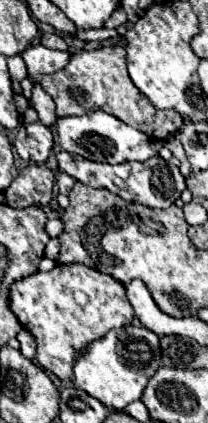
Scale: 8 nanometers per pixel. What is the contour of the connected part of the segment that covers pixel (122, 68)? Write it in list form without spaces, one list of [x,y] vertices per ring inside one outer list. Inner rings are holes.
[[[105,46],[89,52],[81,50],[71,56],[69,64],[63,70],[43,76],[41,86],[55,100],[57,116],[83,116],[93,110],[105,110],[107,114],[117,116],[125,124],[145,132],[155,140],[171,138],[183,124],[183,118],[177,112],[157,110],[147,100],[147,96],[143,96],[135,88],[135,84],[127,74],[125,48],[121,46]]]

